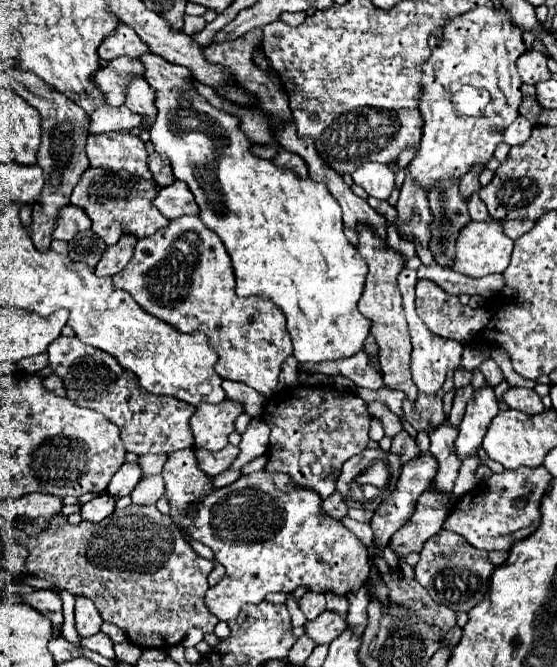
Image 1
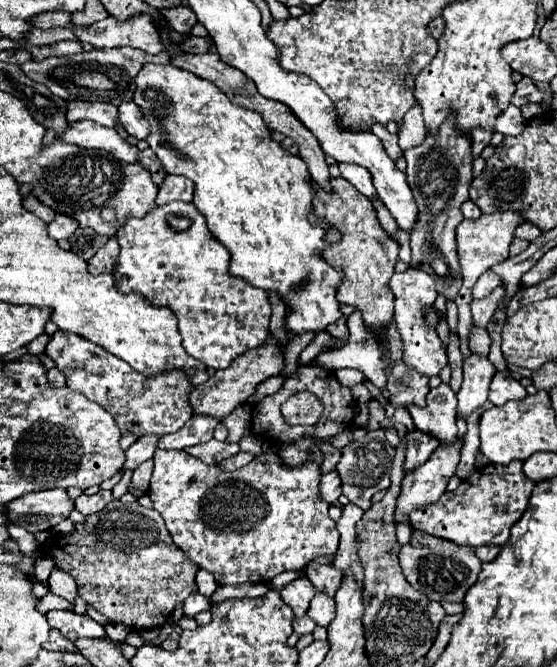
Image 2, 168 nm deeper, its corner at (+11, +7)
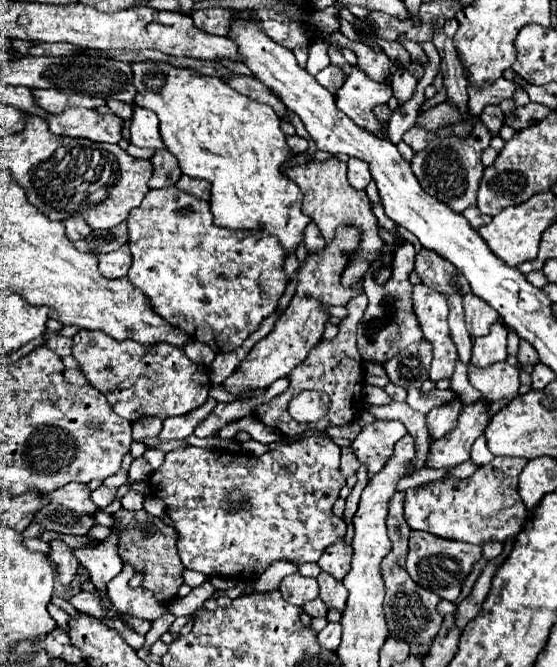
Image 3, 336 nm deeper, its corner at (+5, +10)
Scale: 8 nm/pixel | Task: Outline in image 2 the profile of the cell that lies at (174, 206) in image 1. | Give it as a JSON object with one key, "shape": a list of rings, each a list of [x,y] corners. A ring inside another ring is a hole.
{"shape":[[[169,174],[165,178],[165,184],[159,188],[157,194],[157,204],[167,204],[173,200],[183,200],[183,202],[191,202],[193,200],[193,182],[183,178],[183,176],[173,176]]]}

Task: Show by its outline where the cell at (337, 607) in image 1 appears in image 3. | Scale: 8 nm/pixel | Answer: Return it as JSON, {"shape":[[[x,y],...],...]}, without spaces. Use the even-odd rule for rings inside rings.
{"shape":[[[339,541],[339,543],[327,547],[317,563],[319,563],[321,571],[327,571],[337,581],[341,581],[351,569],[351,547],[345,545],[343,541]]]}

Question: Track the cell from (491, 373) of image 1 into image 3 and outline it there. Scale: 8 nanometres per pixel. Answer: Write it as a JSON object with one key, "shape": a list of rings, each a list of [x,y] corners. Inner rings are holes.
{"shape":[[[467,293],[463,297],[463,307],[465,307],[465,325],[473,339],[487,335],[491,331],[491,325],[499,317],[499,313],[495,309],[491,309],[491,305],[487,305],[483,299],[475,297],[473,293]]]}

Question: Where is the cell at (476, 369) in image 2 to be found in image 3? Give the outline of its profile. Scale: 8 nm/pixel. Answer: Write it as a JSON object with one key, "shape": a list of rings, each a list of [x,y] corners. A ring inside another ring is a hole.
{"shape":[[[501,323],[491,327],[491,333],[473,341],[471,365],[487,369],[493,363],[507,359],[507,329]]]}

